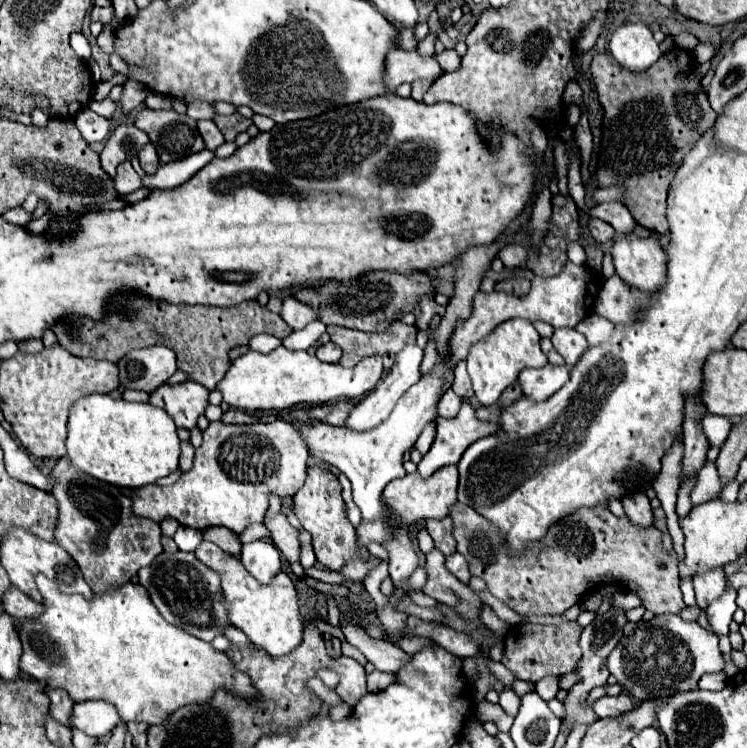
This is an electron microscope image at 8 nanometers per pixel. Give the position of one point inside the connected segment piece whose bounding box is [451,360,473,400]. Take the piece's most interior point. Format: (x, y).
(462, 385)

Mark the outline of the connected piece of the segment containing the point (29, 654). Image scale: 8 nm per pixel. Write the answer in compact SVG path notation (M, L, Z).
M37 574L35 582L43 596L41 604L45 606L45 612L39 618L23 620L19 626L19 638L23 642L19 668L35 680L45 680L51 688L65 690L73 702L107 700L117 706L119 716L125 722L145 720L147 724L159 724L183 704L209 700L217 688L227 688L243 698L255 698L251 678L243 672L237 676L237 668L225 652L217 652L211 644L169 624L157 612L141 584L127 582L103 594L93 594L93 598L87 600L77 594L61 594L53 580L43 574Z

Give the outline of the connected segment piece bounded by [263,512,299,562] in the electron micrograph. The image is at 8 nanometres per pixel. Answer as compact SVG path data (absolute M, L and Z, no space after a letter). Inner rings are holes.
M267 514L265 516L265 526L271 532L271 538L275 542L275 546L279 548L279 552L289 560L295 562L299 560L299 538L297 538L297 528L293 528L285 514Z

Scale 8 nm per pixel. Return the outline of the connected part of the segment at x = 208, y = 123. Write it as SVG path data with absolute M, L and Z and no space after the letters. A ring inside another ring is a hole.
M199 120L197 128L199 128L199 132L201 132L203 140L205 140L207 150L217 150L225 142L219 128L213 124L213 120Z

